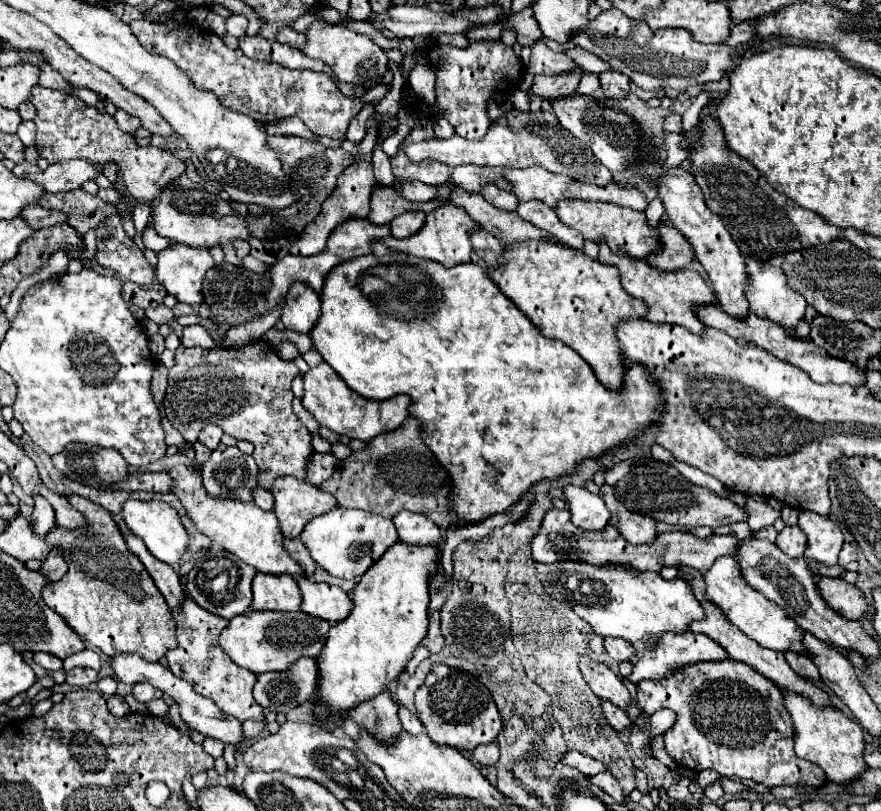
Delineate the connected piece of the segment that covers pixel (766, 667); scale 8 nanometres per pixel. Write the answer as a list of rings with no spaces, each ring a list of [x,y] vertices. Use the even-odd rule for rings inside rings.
[[[678,564],[678,576],[690,584],[694,596],[698,598],[698,602],[700,602],[702,608],[704,608],[704,618],[702,618],[702,620],[694,620],[694,624],[690,624],[690,630],[692,630],[692,632],[710,636],[712,640],[716,640],[716,642],[730,654],[730,658],[752,666],[756,672],[764,674],[766,678],[770,678],[770,680],[772,680],[774,684],[778,684],[780,688],[792,690],[792,692],[796,692],[796,694],[800,692],[802,696],[808,696],[816,706],[830,706],[828,694],[826,694],[824,690],[820,690],[818,686],[806,682],[802,676],[798,676],[798,674],[788,666],[788,662],[784,660],[784,654],[782,654],[782,652],[774,652],[774,650],[762,648],[758,642],[750,640],[746,634],[742,634],[738,628],[734,628],[734,624],[730,624],[730,620],[726,620],[726,614],[724,614],[720,608],[716,608],[716,604],[710,604],[710,600],[706,600],[706,590],[704,590],[704,584],[702,584],[702,574],[700,574],[698,570],[688,568],[688,566],[684,566],[684,564]]]

